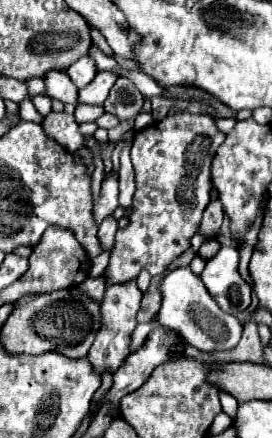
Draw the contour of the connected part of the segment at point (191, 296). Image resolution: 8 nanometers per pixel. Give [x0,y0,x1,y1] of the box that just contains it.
[159,267,241,351]

